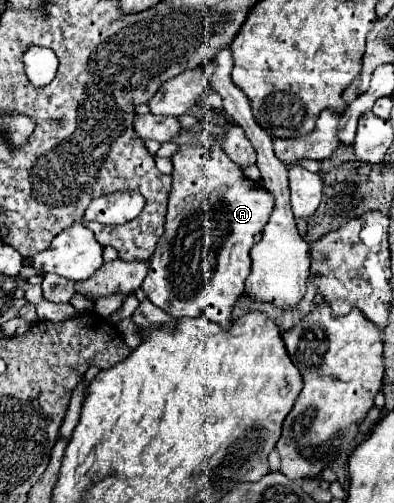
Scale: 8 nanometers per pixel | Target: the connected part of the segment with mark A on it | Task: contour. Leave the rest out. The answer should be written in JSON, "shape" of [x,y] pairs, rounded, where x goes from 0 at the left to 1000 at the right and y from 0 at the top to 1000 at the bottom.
{"shape":[[[561,276],[536,296],[500,288],[459,288],[434,312],[439,320],[439,376],[429,384],[429,419],[419,439],[419,463],[398,483],[388,511],[378,515],[378,539],[358,567],[373,594],[424,618],[434,630],[505,630],[520,626],[541,642],[586,646],[586,610],[596,594],[622,579],[622,555],[637,539],[637,491],[647,467],[668,459],[678,435],[693,423],[698,392],[657,364],[627,356],[617,336],[591,324],[566,292]]]}

